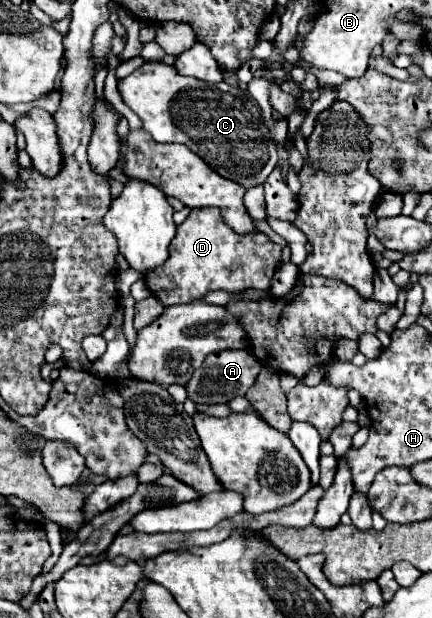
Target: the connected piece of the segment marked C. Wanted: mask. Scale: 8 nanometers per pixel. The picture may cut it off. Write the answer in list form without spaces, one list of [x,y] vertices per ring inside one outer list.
[[[144,63],[132,75],[118,81],[118,91],[124,103],[142,119],[144,129],[154,137],[154,141],[186,145],[190,151],[200,155],[218,175],[232,179],[246,189],[262,185],[278,163],[278,149],[270,137],[268,127],[262,121],[260,107],[238,85],[228,85],[228,83],[210,85],[180,75],[172,65]]]

